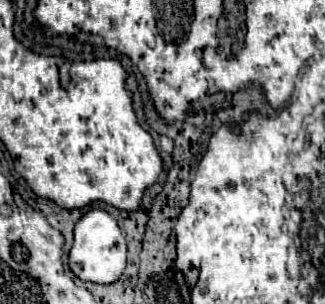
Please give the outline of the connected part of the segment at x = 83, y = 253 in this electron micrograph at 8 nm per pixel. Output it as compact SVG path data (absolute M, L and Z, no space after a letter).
M101 208L89 210L75 224L75 242L69 252L69 266L75 272L75 276L85 282L113 284L123 274L125 262L127 262L127 244L125 244L125 238L121 234L115 218L109 216Z

